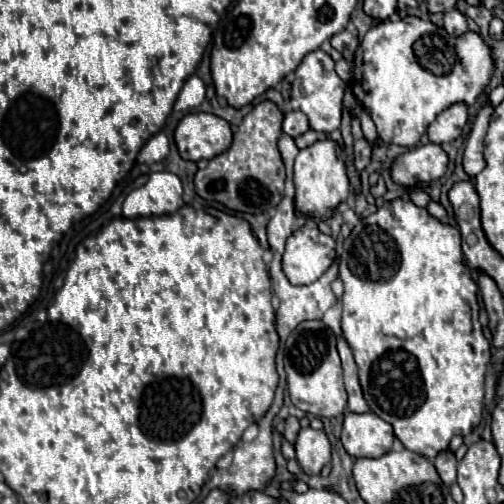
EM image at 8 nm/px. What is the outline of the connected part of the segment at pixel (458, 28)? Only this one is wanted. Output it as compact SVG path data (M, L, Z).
M449 10L445 12L445 30L449 34L465 34L467 32L467 20L465 20L465 14L461 14L459 10Z

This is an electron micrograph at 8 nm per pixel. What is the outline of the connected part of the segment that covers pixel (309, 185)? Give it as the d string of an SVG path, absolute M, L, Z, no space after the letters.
M333 140L315 142L307 150L301 150L295 160L295 202L297 210L307 218L329 218L341 202L347 200L351 184L347 176L347 166L343 162L341 148Z

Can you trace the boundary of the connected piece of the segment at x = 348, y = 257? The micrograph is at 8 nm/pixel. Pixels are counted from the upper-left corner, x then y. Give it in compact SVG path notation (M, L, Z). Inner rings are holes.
M395 198L391 202L385 202L377 212L371 216L363 218L351 234L343 242L343 254L341 254L341 264L339 264L339 276L345 282L345 292L341 296L341 306L343 306L343 318L341 318L341 328L343 336L355 356L355 362L359 366L359 380L363 388L363 396L379 418L389 422L395 430L395 436L403 442L403 446L411 452L417 452L425 456L427 460L433 460L441 450L447 450L449 440L457 434L469 436L481 422L481 412L483 412L483 396L485 396L485 374L487 366L491 362L491 344L483 336L479 316L477 316L477 292L479 286L471 278L473 272L463 260L463 250L461 250L461 232L449 224L443 224L441 220L433 218L427 208L415 206L411 200Z

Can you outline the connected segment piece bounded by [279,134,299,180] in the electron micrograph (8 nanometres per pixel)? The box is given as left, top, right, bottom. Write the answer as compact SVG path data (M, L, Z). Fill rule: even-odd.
M281 134L281 138L279 138L279 150L281 150L281 158L283 158L285 168L287 168L287 180L291 180L291 176L293 176L293 160L295 160L299 148L297 148L297 144L295 144L295 140L291 136Z

